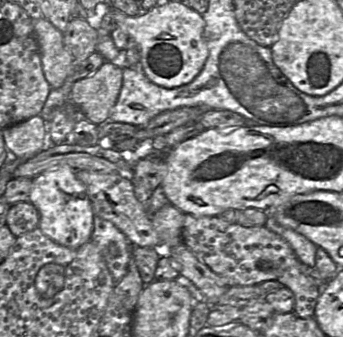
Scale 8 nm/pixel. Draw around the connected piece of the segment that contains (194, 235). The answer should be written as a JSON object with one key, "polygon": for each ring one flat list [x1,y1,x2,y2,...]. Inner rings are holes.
{"polygon":[[185,214,182,230,183,242,193,254,214,273,227,278,229,286,259,285,265,281,277,281,292,291,295,298,294,313,301,318,314,317,318,297,323,287,318,288,301,271,301,262,290,244,266,226,245,227,238,223,228,223,219,216,194,216]]}

